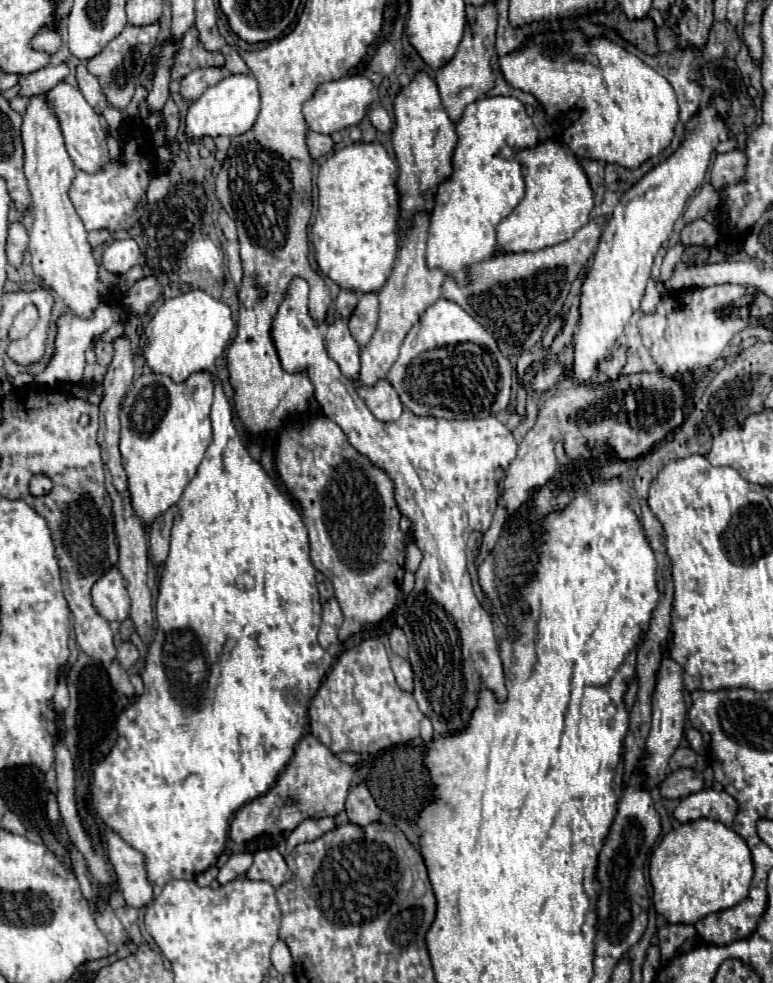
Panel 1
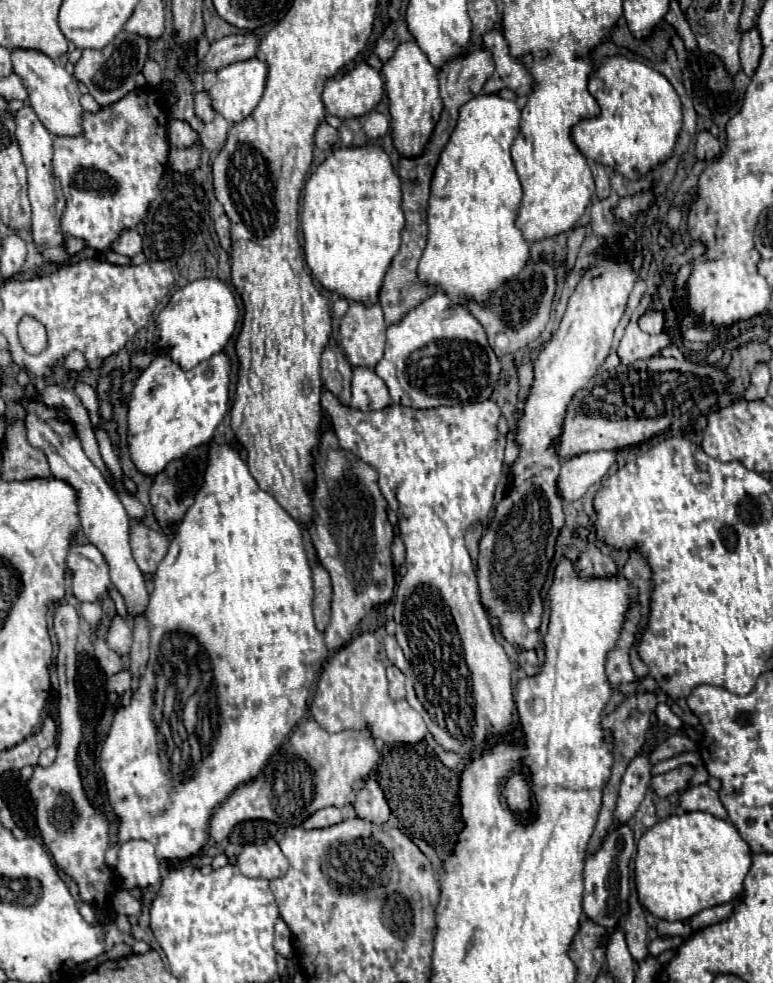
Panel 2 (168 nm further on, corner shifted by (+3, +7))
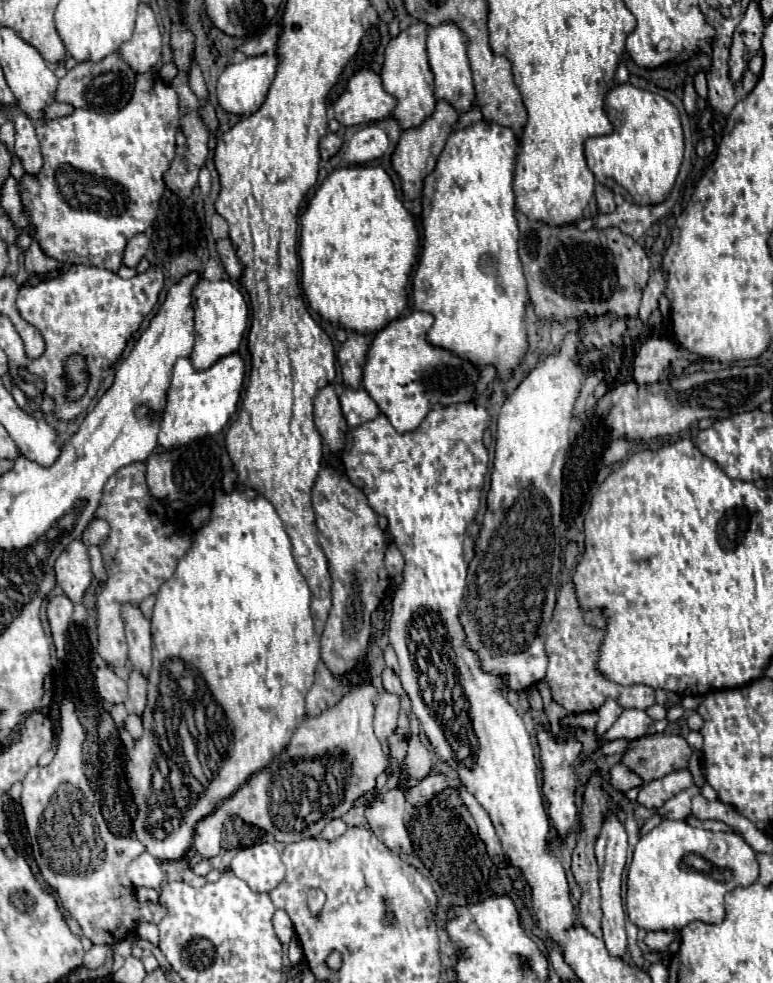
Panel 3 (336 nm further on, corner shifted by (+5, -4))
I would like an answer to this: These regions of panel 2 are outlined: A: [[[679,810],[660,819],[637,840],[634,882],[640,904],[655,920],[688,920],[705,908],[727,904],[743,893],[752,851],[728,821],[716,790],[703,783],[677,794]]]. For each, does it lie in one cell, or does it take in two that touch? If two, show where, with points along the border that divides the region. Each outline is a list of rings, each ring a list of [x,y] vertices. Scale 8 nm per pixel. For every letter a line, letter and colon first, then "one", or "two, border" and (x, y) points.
A: two, border (681, 811), (706, 811), (716, 817), (727, 819)

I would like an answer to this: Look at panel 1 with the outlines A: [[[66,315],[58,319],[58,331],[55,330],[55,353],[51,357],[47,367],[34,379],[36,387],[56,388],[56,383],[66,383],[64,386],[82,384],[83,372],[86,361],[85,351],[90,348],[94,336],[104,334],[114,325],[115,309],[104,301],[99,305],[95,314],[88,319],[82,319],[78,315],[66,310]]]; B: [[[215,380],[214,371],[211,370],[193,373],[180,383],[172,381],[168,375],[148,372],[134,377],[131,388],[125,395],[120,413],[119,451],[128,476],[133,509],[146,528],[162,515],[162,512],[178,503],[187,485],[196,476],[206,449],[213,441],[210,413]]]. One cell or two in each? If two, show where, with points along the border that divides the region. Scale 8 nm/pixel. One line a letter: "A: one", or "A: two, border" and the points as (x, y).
A: one
B: one

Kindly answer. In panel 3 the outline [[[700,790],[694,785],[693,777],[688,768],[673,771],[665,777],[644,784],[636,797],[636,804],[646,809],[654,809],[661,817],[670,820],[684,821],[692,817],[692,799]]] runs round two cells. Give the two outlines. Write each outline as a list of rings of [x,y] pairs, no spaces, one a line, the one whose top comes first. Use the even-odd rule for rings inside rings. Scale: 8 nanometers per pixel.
[[[688,768],[673,771],[665,775],[665,777],[644,784],[639,790],[635,802],[646,809],[656,810],[667,799],[671,799],[674,795],[681,793],[684,789],[688,789],[693,784],[694,780]]]
[[[694,784],[688,789],[684,789],[681,793],[674,795],[671,799],[667,799],[656,812],[661,817],[670,820],[684,821],[692,817],[692,799],[700,790]]]

